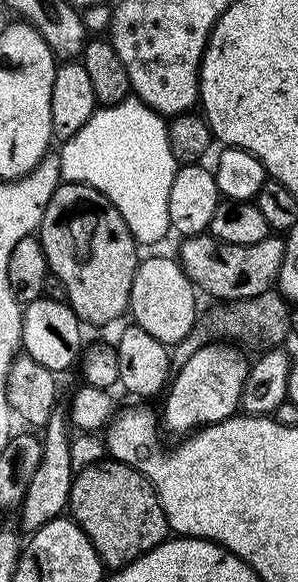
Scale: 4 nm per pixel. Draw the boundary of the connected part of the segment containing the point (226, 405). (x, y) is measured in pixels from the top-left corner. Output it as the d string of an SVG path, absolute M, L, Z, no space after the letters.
M209 341L201 346L205 347L191 352L185 364L178 371L176 368L163 395L163 427L176 437L185 437L200 428L210 427L212 423L232 419L241 406L243 385L249 372L247 359L233 348L235 346L221 341Z

